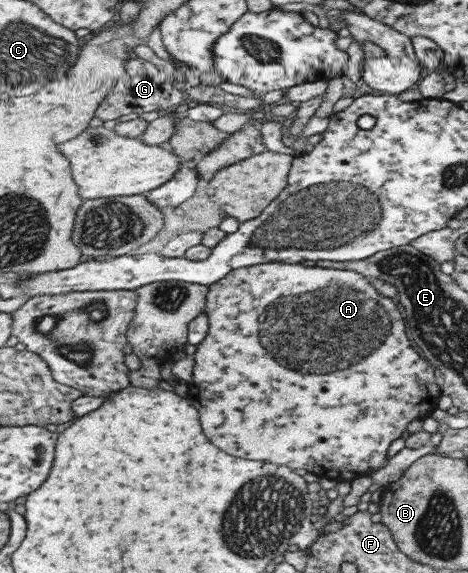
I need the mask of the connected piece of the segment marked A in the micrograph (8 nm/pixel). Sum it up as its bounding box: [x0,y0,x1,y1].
[187,262,441,482]

